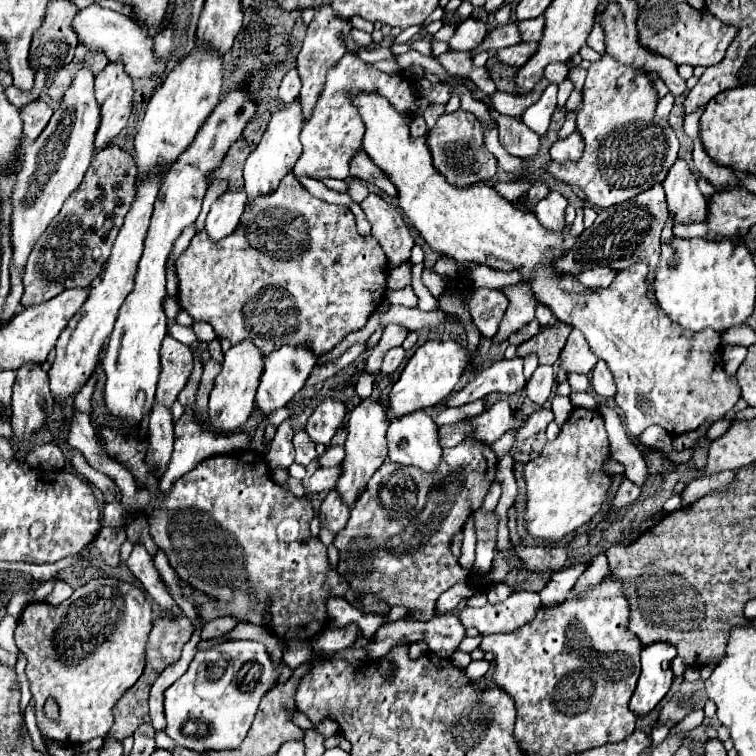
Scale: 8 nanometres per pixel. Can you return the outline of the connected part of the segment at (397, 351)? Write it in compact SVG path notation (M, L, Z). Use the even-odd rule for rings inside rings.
M394 348L394 350L390 350L390 352L384 356L384 364L382 364L382 368L380 368L380 374L386 376L386 378L390 378L390 376L398 370L402 358L404 358L404 348Z

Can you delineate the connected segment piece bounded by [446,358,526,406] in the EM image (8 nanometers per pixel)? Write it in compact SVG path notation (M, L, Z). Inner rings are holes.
M522 358L500 360L490 368L484 368L472 382L460 388L460 392L456 390L448 398L446 406L462 406L480 400L492 392L504 392L504 394L520 392L524 386L526 386L526 378L522 374Z

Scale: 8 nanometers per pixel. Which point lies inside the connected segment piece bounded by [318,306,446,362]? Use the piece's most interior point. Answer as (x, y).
(412, 318)

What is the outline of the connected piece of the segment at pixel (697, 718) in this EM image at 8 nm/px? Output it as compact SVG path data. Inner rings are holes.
M703 709L694 710L688 714L683 720L681 720L672 730L669 732L669 736L678 734L680 732L691 731L695 727L702 724L704 720Z

